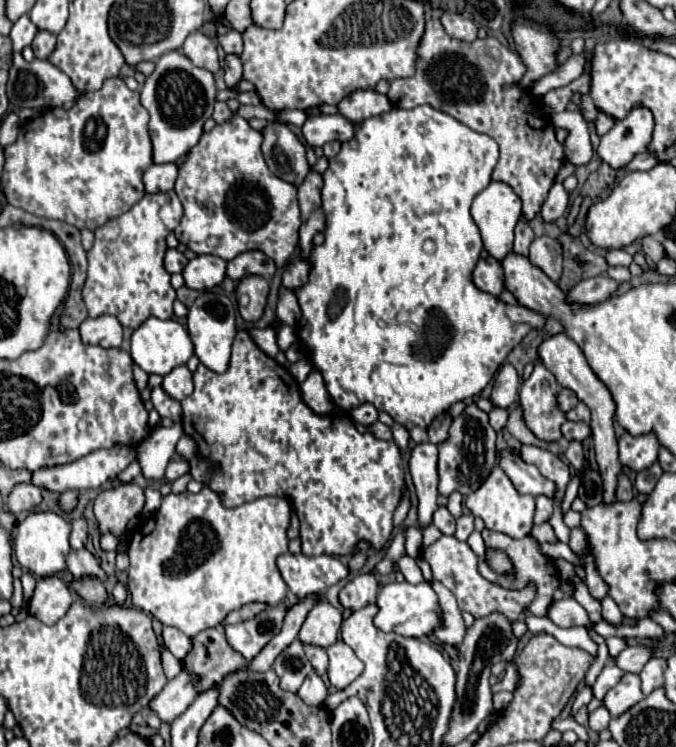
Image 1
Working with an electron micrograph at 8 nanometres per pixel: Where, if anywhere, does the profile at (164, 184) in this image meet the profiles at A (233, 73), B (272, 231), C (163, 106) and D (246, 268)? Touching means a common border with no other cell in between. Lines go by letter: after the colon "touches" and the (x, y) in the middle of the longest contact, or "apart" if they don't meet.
A: apart
B: touches (176, 177)
C: touches (165, 163)
D: apart

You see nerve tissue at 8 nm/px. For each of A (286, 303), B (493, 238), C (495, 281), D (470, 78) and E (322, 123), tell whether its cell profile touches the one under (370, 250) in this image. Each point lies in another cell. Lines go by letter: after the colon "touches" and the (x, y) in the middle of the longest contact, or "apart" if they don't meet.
A: touches (299, 308)
B: touches (473, 218)
C: touches (475, 285)
D: touches (459, 122)
E: touches (351, 137)

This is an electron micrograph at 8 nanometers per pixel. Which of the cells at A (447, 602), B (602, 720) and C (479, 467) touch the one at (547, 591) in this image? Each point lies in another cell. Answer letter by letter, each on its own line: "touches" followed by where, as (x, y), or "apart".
A: apart
B: apart
C: apart

